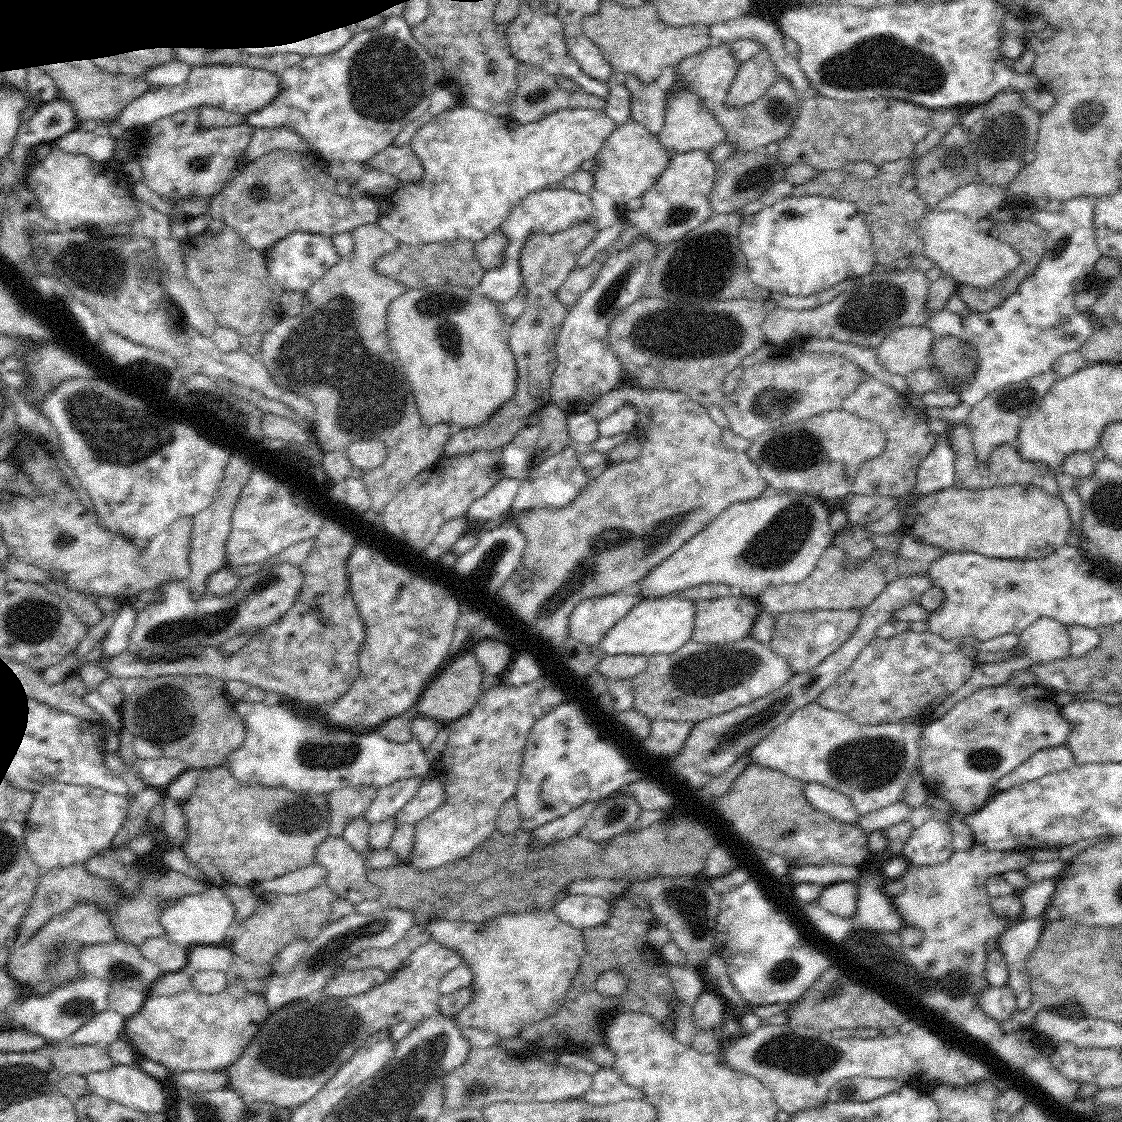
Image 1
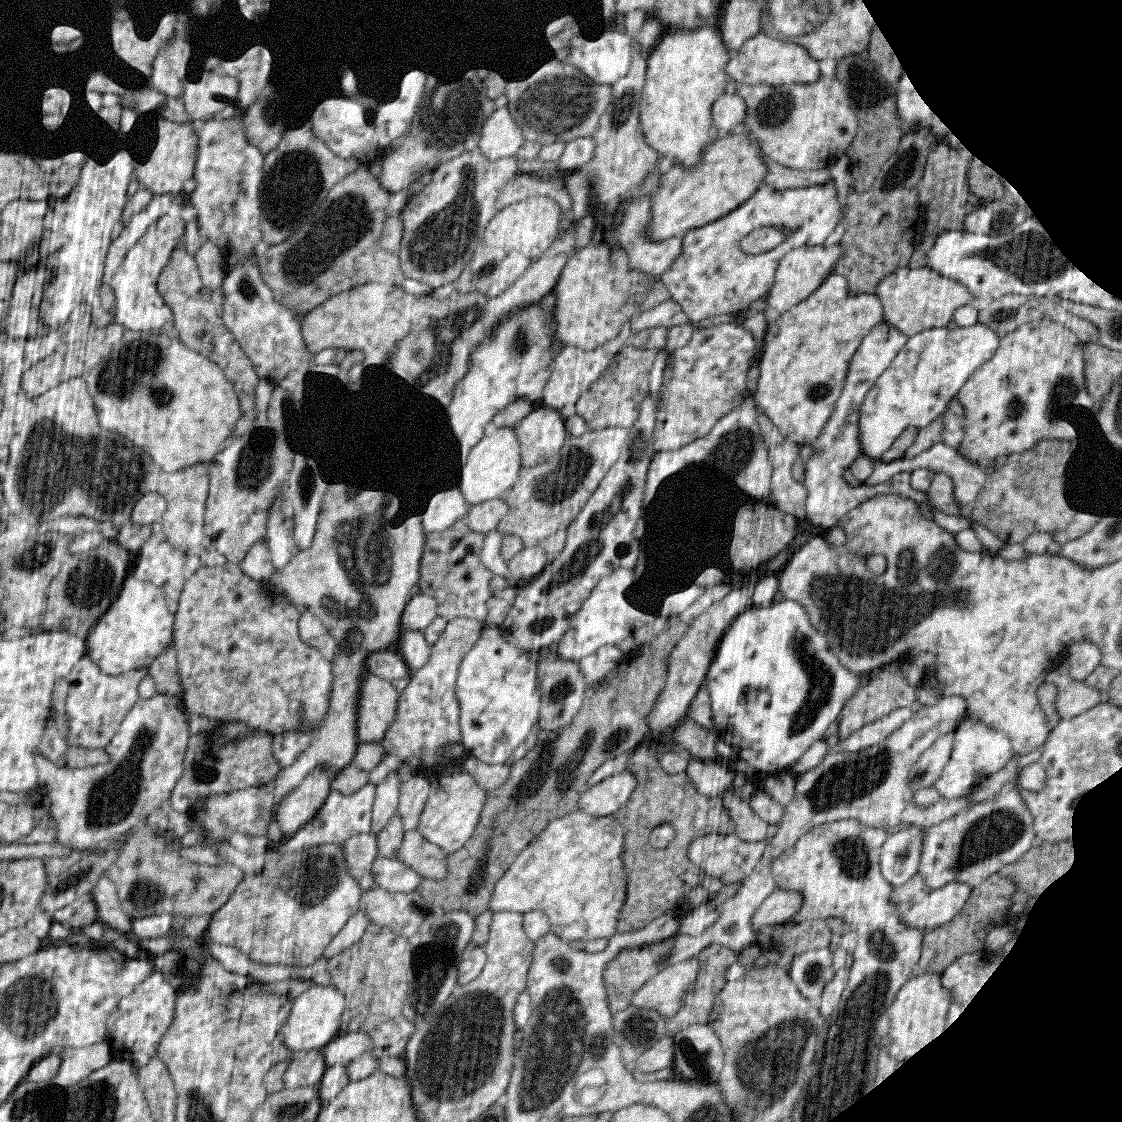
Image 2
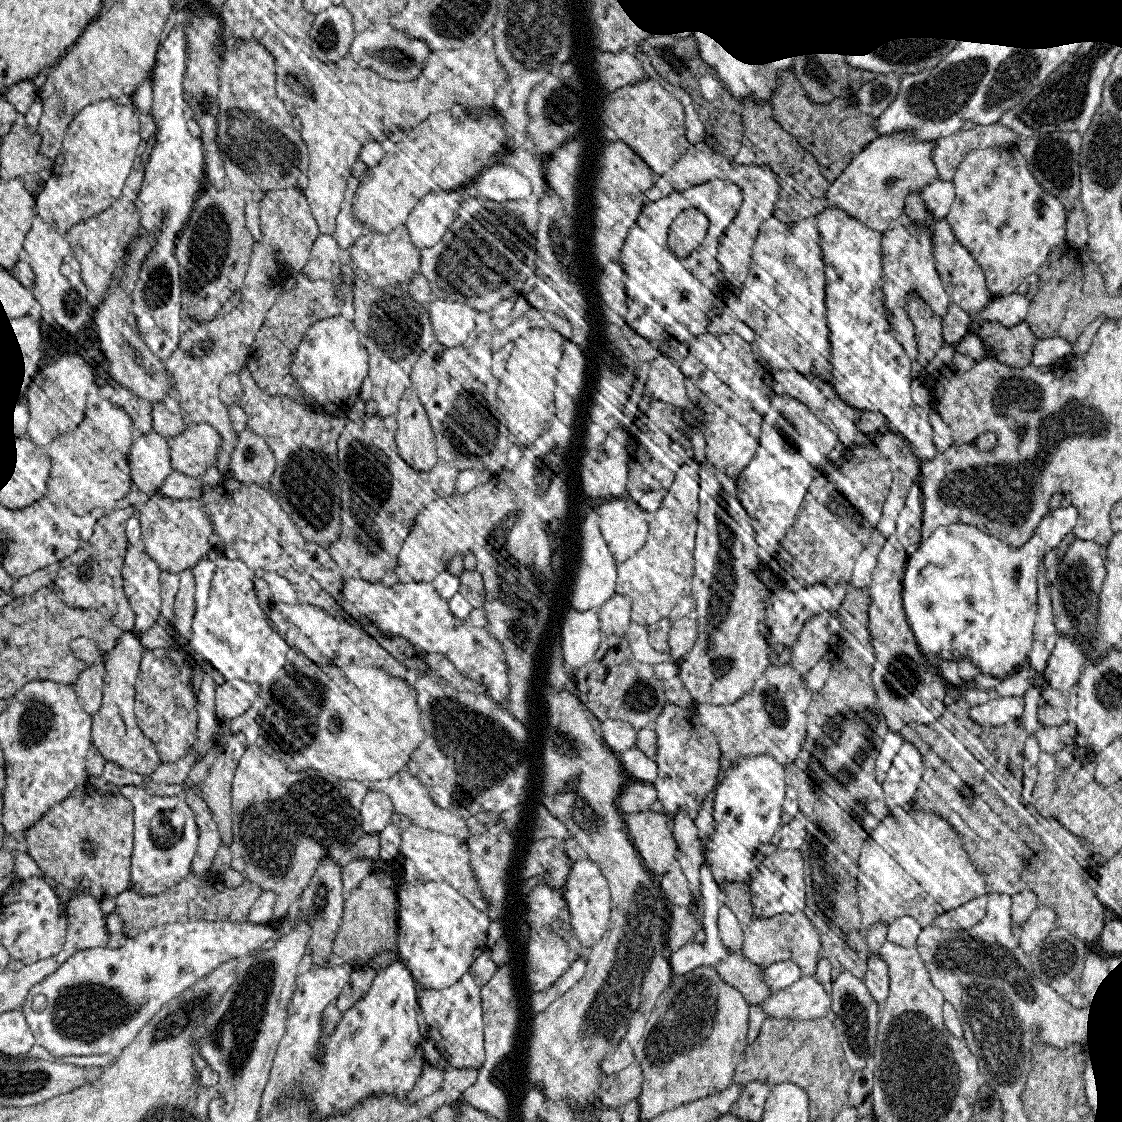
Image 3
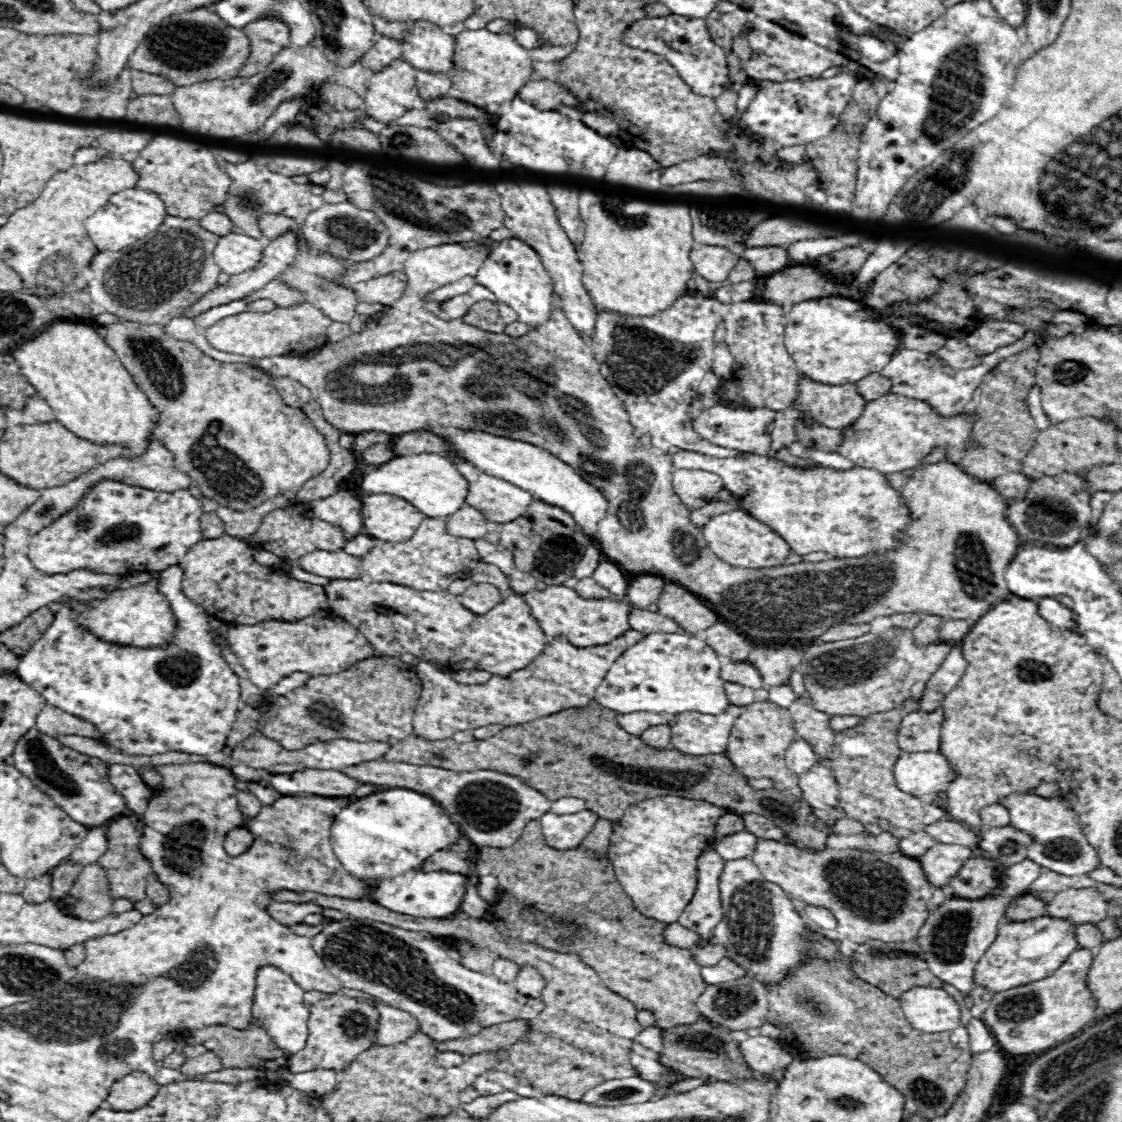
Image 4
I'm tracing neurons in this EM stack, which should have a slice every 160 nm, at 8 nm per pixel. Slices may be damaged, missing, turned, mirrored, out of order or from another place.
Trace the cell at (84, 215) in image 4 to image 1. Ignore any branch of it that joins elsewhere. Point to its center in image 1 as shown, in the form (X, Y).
(954, 243)

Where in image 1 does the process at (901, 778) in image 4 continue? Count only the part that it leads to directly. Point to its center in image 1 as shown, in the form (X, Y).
(203, 919)

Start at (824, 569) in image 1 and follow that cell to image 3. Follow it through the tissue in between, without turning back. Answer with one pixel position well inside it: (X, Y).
(603, 479)

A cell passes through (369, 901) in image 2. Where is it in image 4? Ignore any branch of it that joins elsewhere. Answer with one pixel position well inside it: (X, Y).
(818, 790)

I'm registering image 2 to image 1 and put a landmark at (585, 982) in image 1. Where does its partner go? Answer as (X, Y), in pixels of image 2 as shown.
(640, 847)

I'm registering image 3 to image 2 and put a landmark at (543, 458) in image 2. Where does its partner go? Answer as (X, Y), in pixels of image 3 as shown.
(625, 550)

